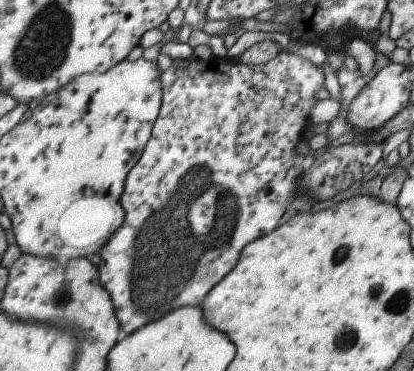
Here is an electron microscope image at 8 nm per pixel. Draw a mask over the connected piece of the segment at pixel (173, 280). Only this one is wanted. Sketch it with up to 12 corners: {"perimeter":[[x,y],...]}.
{"perimeter":[[174,59],[98,279],[201,307],[297,197],[324,73]]}

